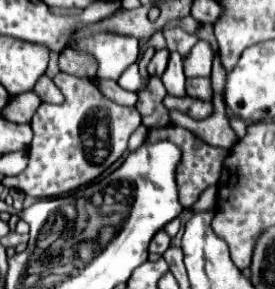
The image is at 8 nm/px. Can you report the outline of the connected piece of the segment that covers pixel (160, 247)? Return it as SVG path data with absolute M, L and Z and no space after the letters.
M162 229L162 231L156 233L156 237L150 241L150 253L158 253L158 255L162 255L168 247L170 247L170 237L168 237L166 231Z

